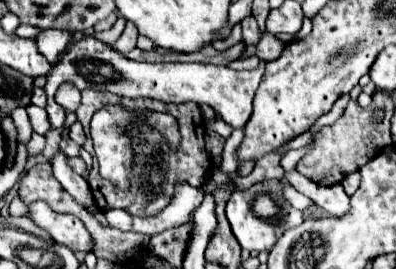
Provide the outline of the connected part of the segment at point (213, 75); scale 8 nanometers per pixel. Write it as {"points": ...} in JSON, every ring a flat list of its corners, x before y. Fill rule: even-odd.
{"points":[[84,34,80,40,72,42,64,54,64,60,46,74,44,92,48,94,46,112,50,118,52,128,62,128,66,120,66,110,60,110,60,104,56,102,56,92,62,84,70,82,78,90,92,88,92,90,106,90,118,96,130,96,130,98,156,98,162,102,196,102,196,104,210,104,224,122,228,122,232,128,240,128,248,122,252,114,252,98,256,94,256,88,264,74,264,60,260,60,258,68,254,70,228,70,226,66,212,66,212,64,182,64,182,62,166,62,166,64,150,64,150,62,138,62,122,56,122,52,114,50,106,42,94,38,92,34]]}

